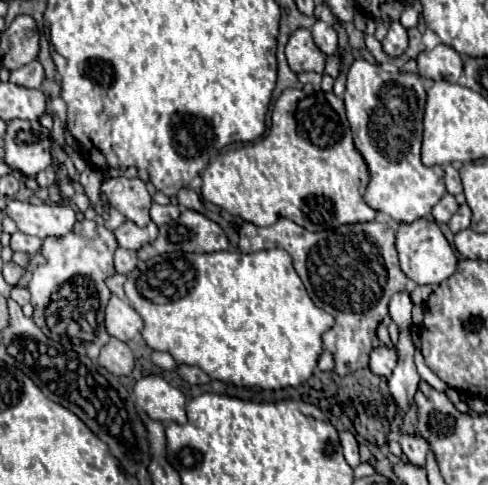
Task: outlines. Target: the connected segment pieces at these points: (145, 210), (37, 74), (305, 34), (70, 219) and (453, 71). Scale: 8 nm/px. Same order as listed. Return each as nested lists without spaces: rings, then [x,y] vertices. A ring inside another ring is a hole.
[[[114,177],[102,183],[102,193],[112,207],[116,207],[124,217],[128,217],[128,221],[136,223],[138,227],[146,227],[150,223],[152,197],[146,191],[144,181]]]
[[[32,61],[10,73],[10,83],[18,87],[28,87],[28,89],[38,89],[42,79],[44,79],[44,69],[38,61]]]
[[[300,27],[290,35],[286,43],[286,59],[294,73],[304,73],[304,71],[322,73],[326,57],[314,45],[310,31]]]
[[[10,201],[6,211],[22,233],[36,235],[40,239],[64,237],[76,223],[74,211],[68,205],[32,205],[28,201]]]
[[[438,45],[432,51],[418,55],[418,73],[434,81],[442,77],[450,83],[460,83],[464,75],[464,61],[452,47]]]

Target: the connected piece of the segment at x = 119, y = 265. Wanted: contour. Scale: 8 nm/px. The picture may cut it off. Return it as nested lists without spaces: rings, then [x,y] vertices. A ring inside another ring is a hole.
[[[122,247],[116,249],[116,253],[114,253],[114,267],[116,267],[118,273],[128,275],[136,267],[136,263],[138,263],[138,257],[136,257],[134,251],[122,249]]]

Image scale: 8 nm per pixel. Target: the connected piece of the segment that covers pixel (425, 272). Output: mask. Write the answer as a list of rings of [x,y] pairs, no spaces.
[[[418,219],[416,223],[410,223],[410,225],[400,225],[398,233],[396,233],[396,249],[398,249],[402,271],[416,285],[436,285],[436,283],[442,283],[458,267],[456,251],[446,241],[446,237],[438,229],[438,225],[434,221],[428,221],[428,219]]]

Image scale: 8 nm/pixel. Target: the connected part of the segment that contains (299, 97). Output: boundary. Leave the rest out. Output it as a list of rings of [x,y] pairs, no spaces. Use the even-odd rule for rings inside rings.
[[[288,89],[284,91],[276,103],[274,103],[274,109],[272,109],[272,129],[268,135],[264,135],[260,141],[252,143],[252,145],[246,145],[242,149],[236,149],[236,151],[226,151],[226,153],[220,153],[216,159],[210,161],[210,165],[204,169],[202,173],[202,197],[214,205],[218,205],[220,209],[224,209],[226,213],[234,215],[234,217],[240,217],[244,221],[250,221],[258,227],[262,225],[272,225],[276,221],[276,217],[288,217],[292,219],[296,225],[308,229],[308,231],[324,231],[324,229],[334,229],[334,227],[340,227],[340,225],[346,225],[346,223],[362,223],[362,221],[372,221],[376,217],[376,211],[372,207],[368,207],[368,203],[364,201],[364,189],[368,185],[368,169],[366,169],[366,163],[362,159],[362,155],[356,151],[354,143],[352,143],[352,131],[348,127],[348,121],[346,121],[346,113],[344,113],[344,101],[338,99],[334,93],[312,93],[308,95],[306,91],[302,89]]]

